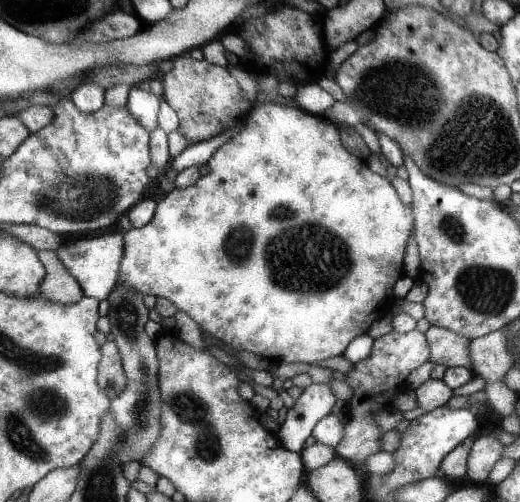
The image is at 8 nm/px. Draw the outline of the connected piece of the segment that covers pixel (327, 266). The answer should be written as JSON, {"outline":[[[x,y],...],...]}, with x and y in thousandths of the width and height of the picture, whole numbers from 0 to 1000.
{"outline":[[[490,207],[465,235],[467,257],[435,281],[398,321],[400,347],[387,351],[369,371],[335,375],[302,404],[292,440],[267,456],[240,464],[240,510],[229,532],[227,568],[242,564],[265,582],[294,586],[302,594],[325,594],[346,620],[375,637],[387,659],[394,659],[437,685],[452,699],[477,697],[490,707],[531,721],[615,721],[640,709],[654,709],[679,673],[708,663],[719,637],[731,633],[746,614],[756,614],[765,594],[754,582],[765,554],[777,550],[777,498],[785,470],[798,444],[796,420],[777,410],[762,386],[762,375],[746,353],[719,347],[692,313],[677,311],[654,283],[650,255],[623,233],[598,229],[573,213],[546,209]]]}

